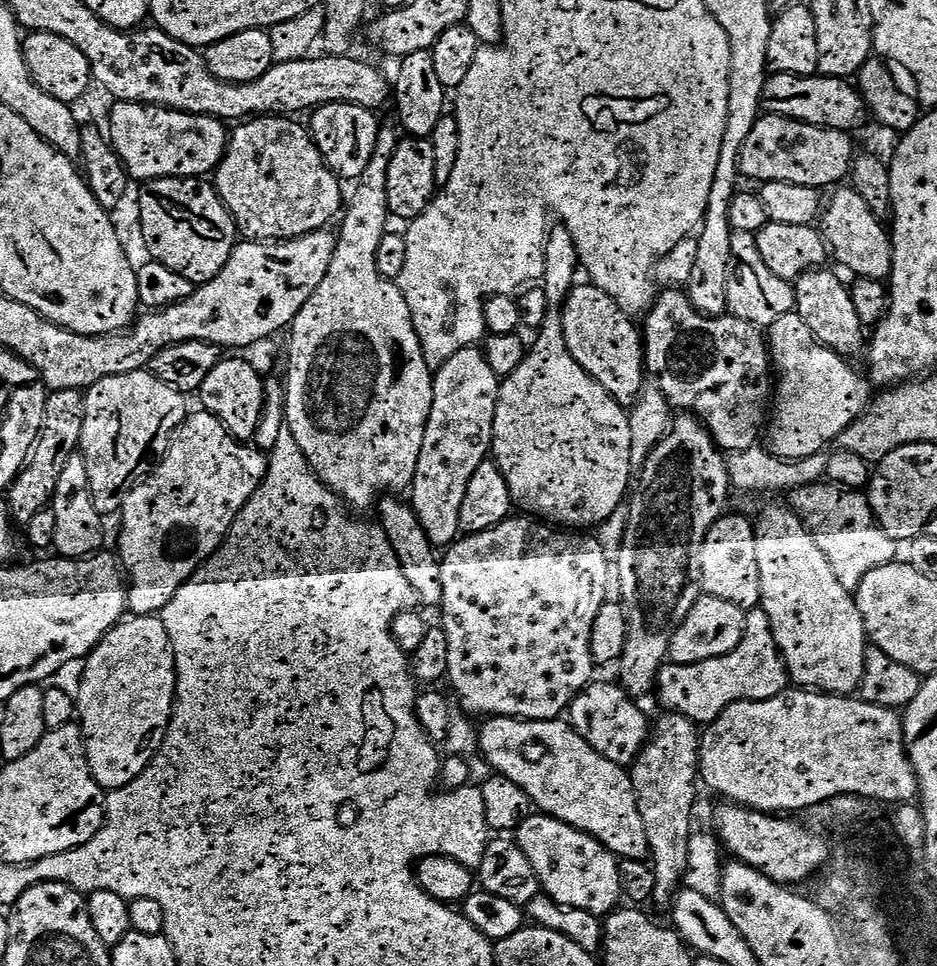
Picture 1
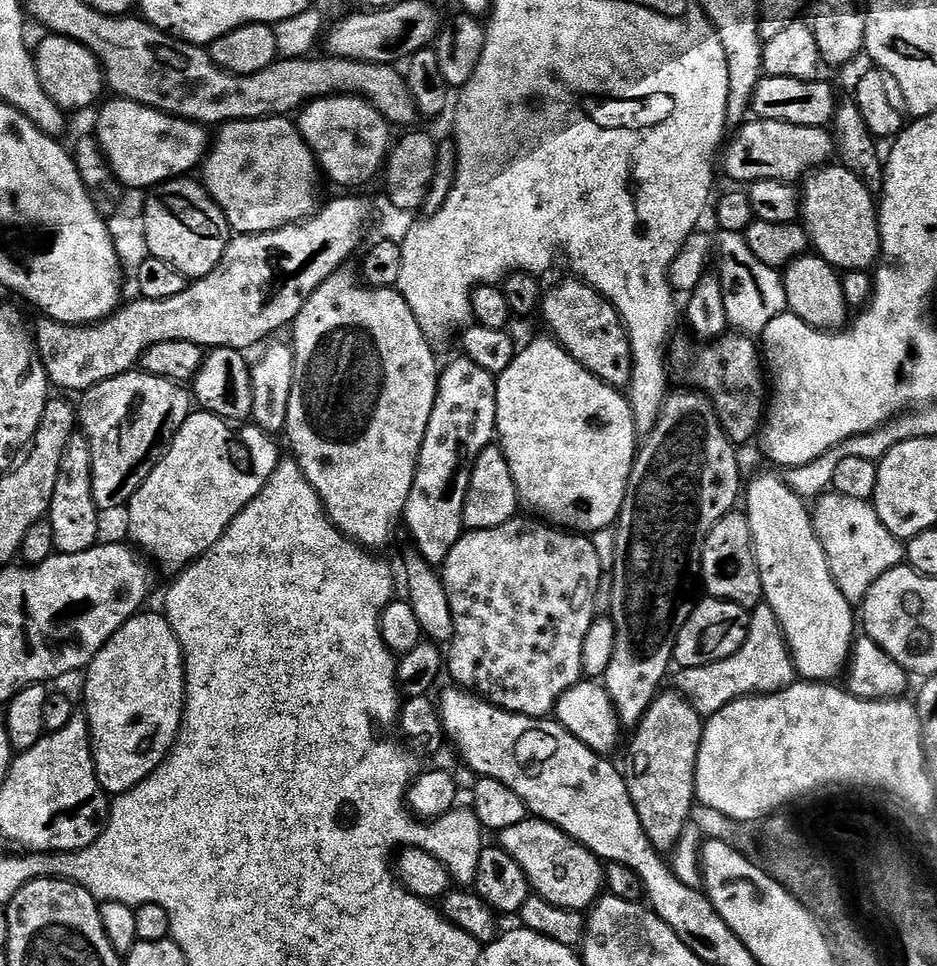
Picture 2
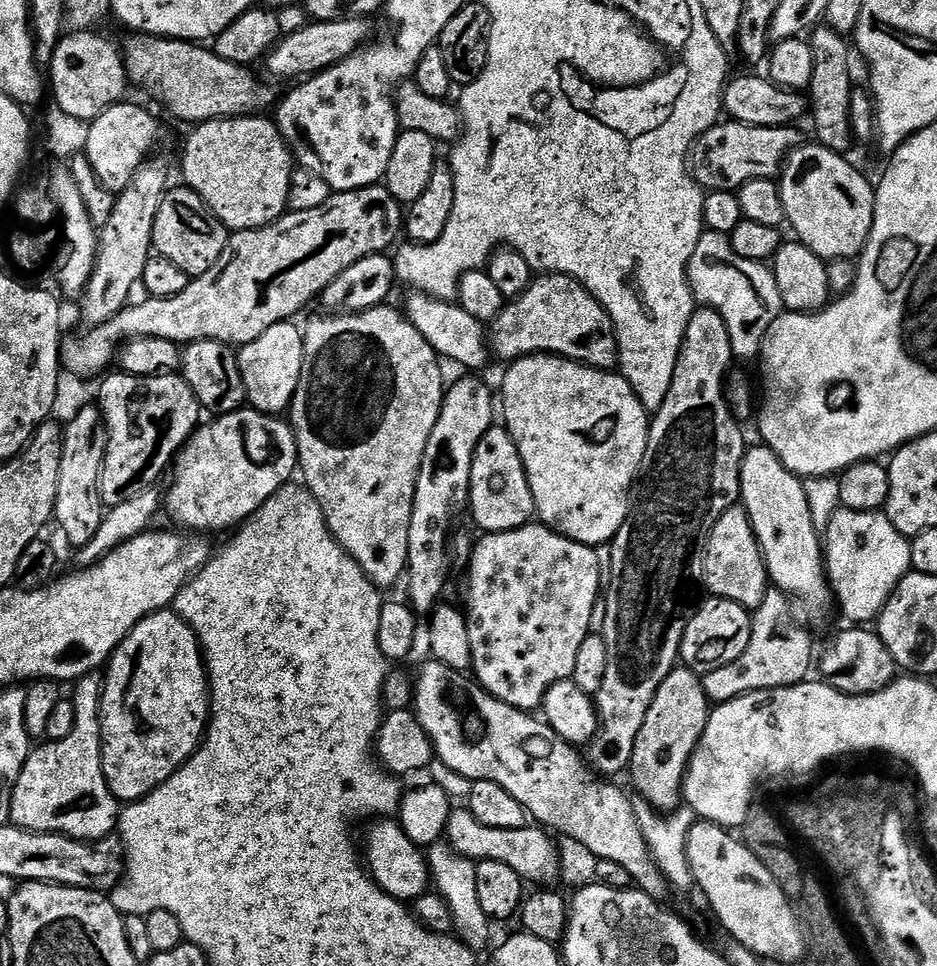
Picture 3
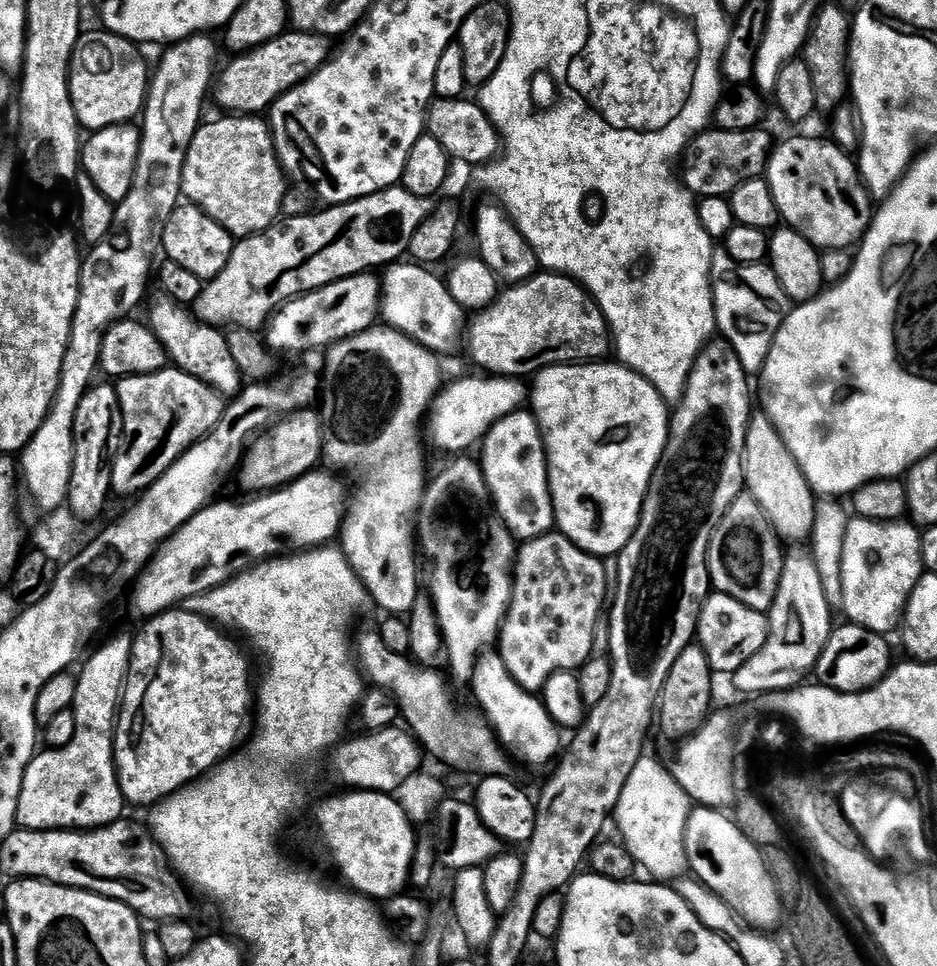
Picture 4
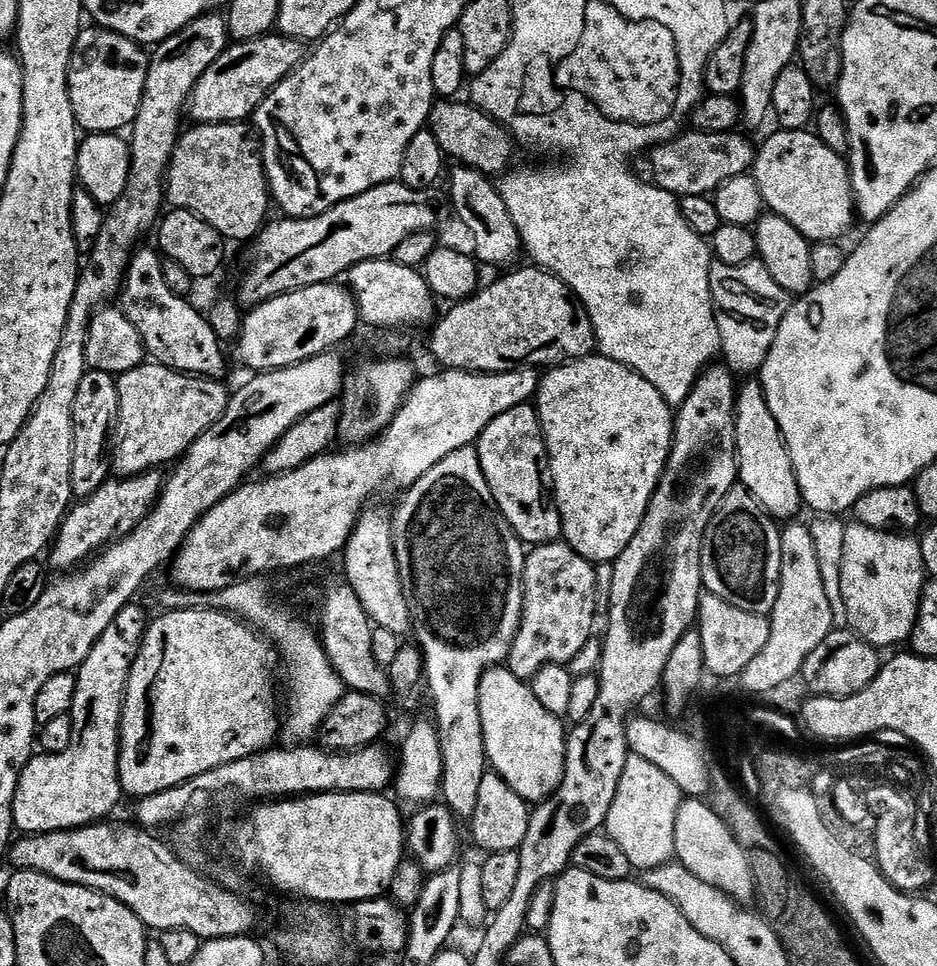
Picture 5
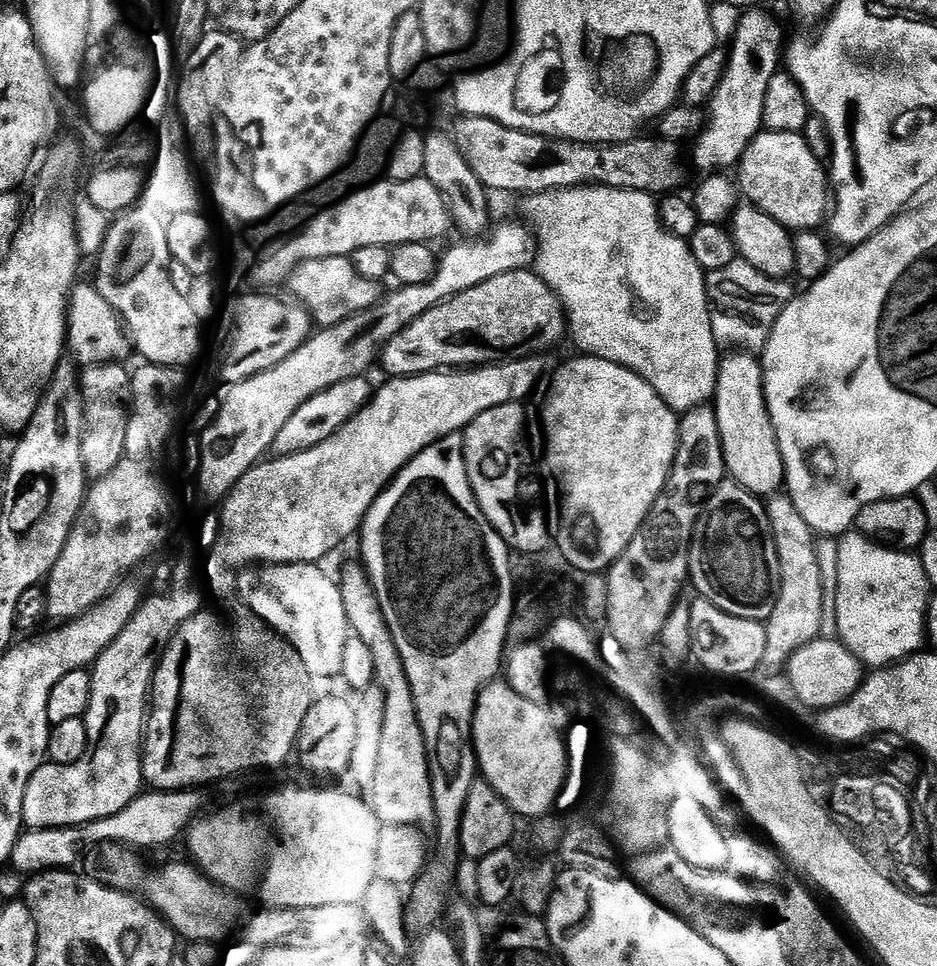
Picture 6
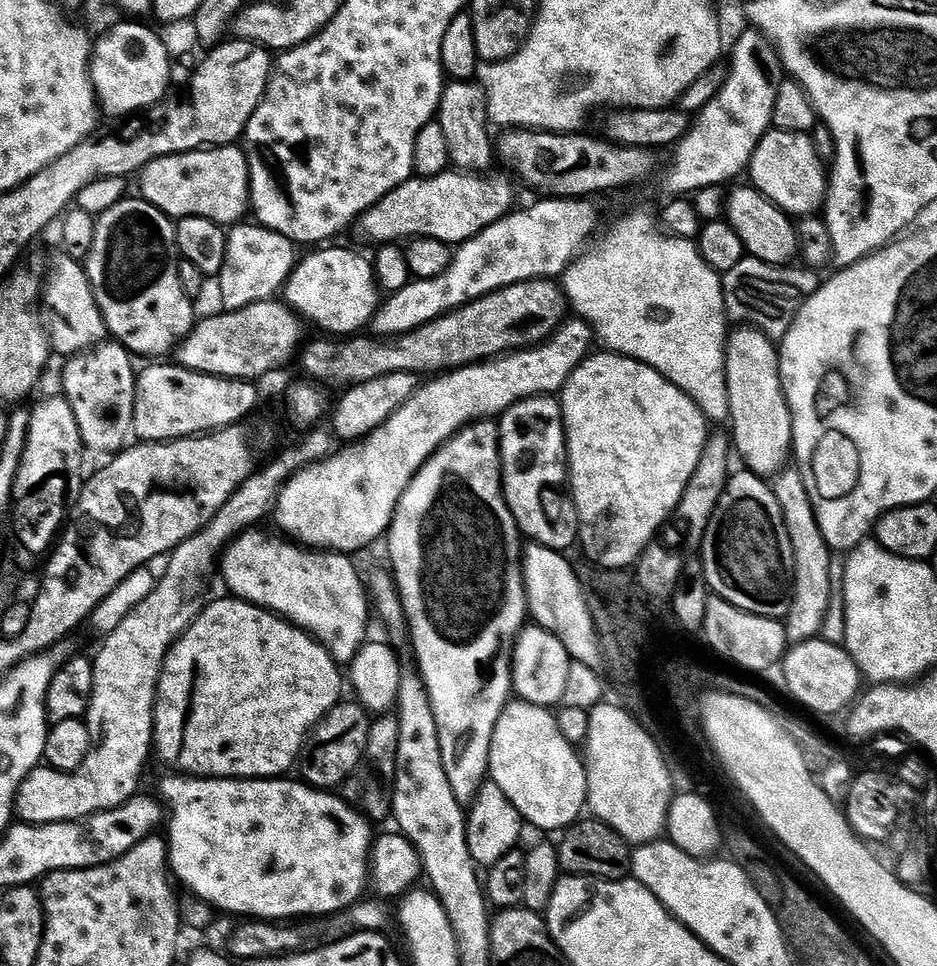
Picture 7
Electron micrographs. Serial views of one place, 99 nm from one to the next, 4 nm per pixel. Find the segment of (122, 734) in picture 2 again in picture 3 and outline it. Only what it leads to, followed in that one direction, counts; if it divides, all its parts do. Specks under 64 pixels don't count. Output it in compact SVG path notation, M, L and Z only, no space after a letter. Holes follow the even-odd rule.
M175 610L155 612L144 617L144 620L138 622L138 626L134 626L134 630L130 630L128 637L112 653L112 657L108 659L106 671L103 673L102 679L104 681L104 693L100 699L100 741L102 742L104 777L117 800L121 802L141 800L144 796L150 795L155 788L162 786L162 782L169 780L196 753L196 749L199 748L205 732L208 731L208 718L212 707L212 697L208 690L208 669L204 667L204 658L194 630Z

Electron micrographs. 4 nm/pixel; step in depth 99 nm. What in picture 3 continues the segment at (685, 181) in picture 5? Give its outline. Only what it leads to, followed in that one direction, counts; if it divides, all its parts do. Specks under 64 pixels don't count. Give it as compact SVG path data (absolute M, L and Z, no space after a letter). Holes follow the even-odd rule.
M717 122L700 135L688 153L688 171L697 184L708 192L736 192L751 180L771 180L779 177L785 160L793 148L799 148L799 127L746 125L735 122Z

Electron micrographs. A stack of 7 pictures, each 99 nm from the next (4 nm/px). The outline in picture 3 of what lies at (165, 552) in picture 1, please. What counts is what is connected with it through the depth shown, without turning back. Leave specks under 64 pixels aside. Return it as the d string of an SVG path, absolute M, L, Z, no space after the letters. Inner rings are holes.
M245 406L239 412L228 412L225 416L216 416L213 424L205 423L193 432L188 443L180 449L175 461L176 477L166 492L166 512L175 527L192 534L209 534L235 529L253 516L279 488L285 487L288 480L298 472L300 459L296 435L291 423L279 415L256 412Z

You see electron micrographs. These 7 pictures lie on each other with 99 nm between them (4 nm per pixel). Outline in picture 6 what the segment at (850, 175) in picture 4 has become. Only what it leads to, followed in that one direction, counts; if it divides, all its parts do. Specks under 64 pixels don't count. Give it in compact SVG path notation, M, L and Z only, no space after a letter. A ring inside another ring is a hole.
M761 131L738 163L738 184L749 203L789 230L816 230L830 212L830 176L798 132Z

